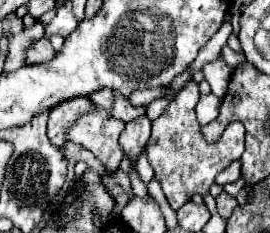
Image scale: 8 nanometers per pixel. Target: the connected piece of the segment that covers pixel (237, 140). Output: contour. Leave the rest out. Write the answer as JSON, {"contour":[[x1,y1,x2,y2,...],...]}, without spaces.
{"contour":[[192,79,188,85,170,101,164,109,168,113,160,115,160,127,154,127,152,145,152,167,162,183,164,195,172,209,180,209,194,193,206,195,214,177,232,161,236,161,244,151,244,125,232,123,226,127,224,135,216,143,206,143,200,133,200,123,196,121,196,103,200,99,198,83]]}

